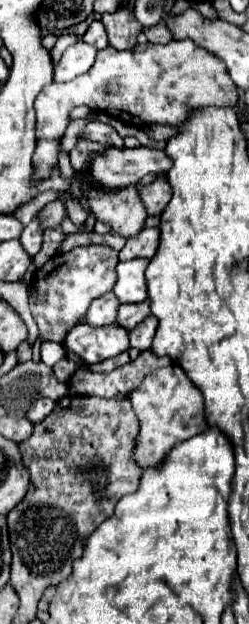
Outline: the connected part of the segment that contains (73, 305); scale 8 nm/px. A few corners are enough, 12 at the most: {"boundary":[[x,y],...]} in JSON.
{"boundary":[[88,244],[36,272],[42,340],[64,340],[116,284],[118,252]]}

